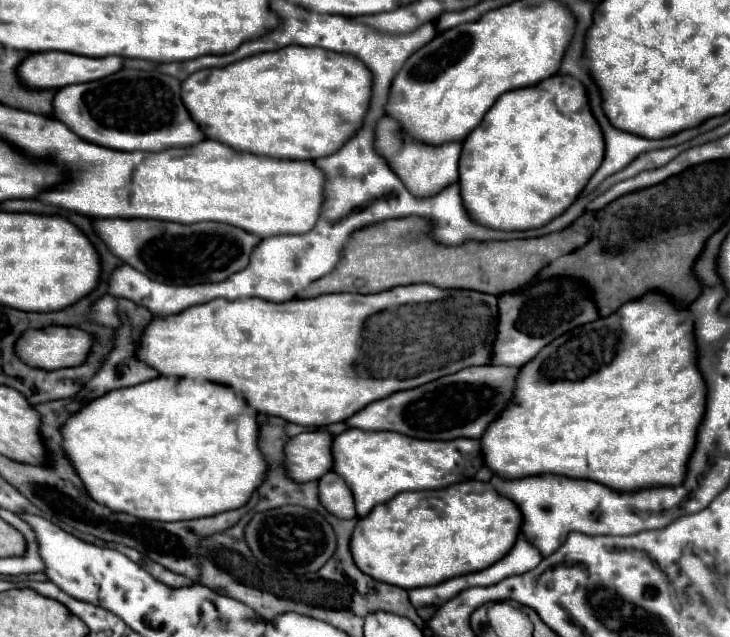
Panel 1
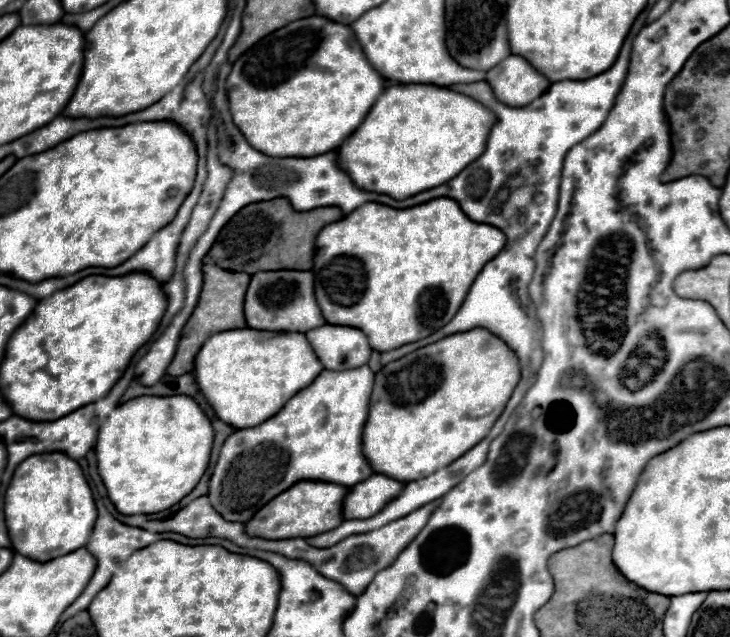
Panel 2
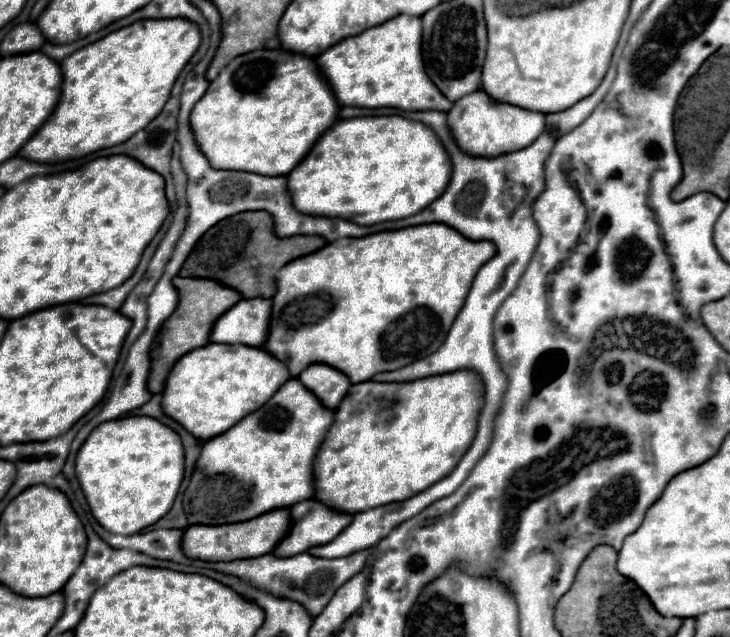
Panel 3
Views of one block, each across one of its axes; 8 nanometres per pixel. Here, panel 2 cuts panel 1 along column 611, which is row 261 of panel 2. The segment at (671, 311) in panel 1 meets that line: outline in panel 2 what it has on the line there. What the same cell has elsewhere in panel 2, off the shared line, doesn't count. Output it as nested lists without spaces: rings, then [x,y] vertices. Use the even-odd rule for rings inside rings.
[[[434,198],[434,200],[428,200],[424,204],[418,204],[418,206],[412,206],[412,208],[404,208],[404,210],[398,210],[398,208],[390,208],[390,206],[384,206],[384,204],[378,204],[378,202],[366,202],[362,204],[360,208],[356,208],[354,212],[350,212],[348,216],[344,216],[342,220],[338,222],[332,222],[328,226],[322,228],[318,240],[316,240],[316,256],[314,256],[314,292],[316,292],[316,300],[322,308],[322,314],[326,318],[328,324],[338,324],[338,326],[354,326],[354,328],[360,328],[362,332],[366,332],[368,340],[370,340],[370,346],[374,350],[380,350],[380,352],[388,352],[388,350],[394,350],[402,344],[408,344],[408,342],[416,342],[420,338],[426,338],[430,336],[434,330],[442,328],[444,324],[448,324],[454,314],[458,312],[458,308],[462,306],[462,300],[466,298],[470,286],[472,286],[472,280],[478,276],[478,272],[484,268],[484,264],[488,260],[492,260],[506,244],[506,234],[496,228],[496,226],[490,226],[490,224],[480,224],[480,222],[472,222],[460,208],[460,204],[452,198]]]

